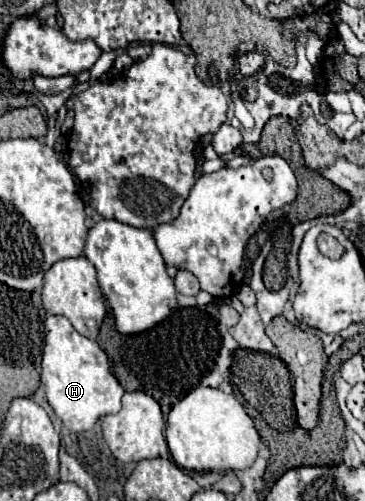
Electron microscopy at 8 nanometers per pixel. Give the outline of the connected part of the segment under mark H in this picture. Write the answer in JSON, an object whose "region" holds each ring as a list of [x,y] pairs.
{"region":[[[48,317],[44,337],[44,357],[42,357],[42,383],[46,387],[46,399],[54,409],[56,417],[76,433],[88,431],[94,423],[120,409],[120,399],[124,395],[122,385],[112,375],[108,355],[100,349],[94,339],[80,335],[68,319]]]}

